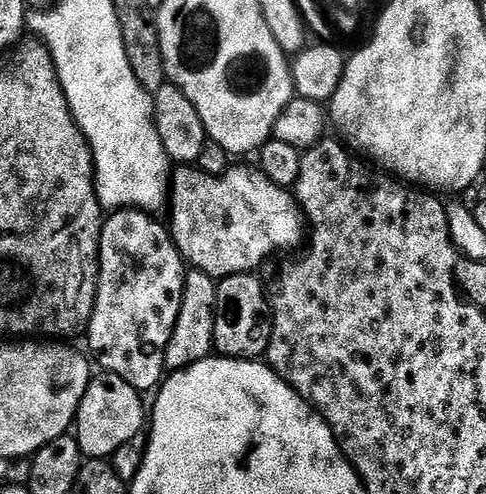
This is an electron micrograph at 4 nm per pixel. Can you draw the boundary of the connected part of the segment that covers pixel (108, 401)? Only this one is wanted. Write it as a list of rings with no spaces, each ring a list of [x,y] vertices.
[[[97,372],[97,375],[80,391],[75,427],[75,437],[80,453],[86,459],[112,459],[113,453],[127,440],[138,437],[147,426],[147,406],[141,403],[142,391],[131,388],[127,380],[114,374]]]

